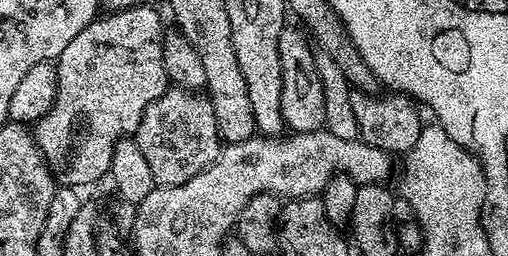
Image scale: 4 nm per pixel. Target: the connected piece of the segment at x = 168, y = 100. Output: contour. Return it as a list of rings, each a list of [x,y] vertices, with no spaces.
[[[175,86],[169,87],[157,100],[150,102],[150,106],[146,106],[146,114],[142,114],[134,139],[150,165],[150,174],[154,174],[160,186],[185,184],[210,167],[222,147],[211,99],[193,89]]]

